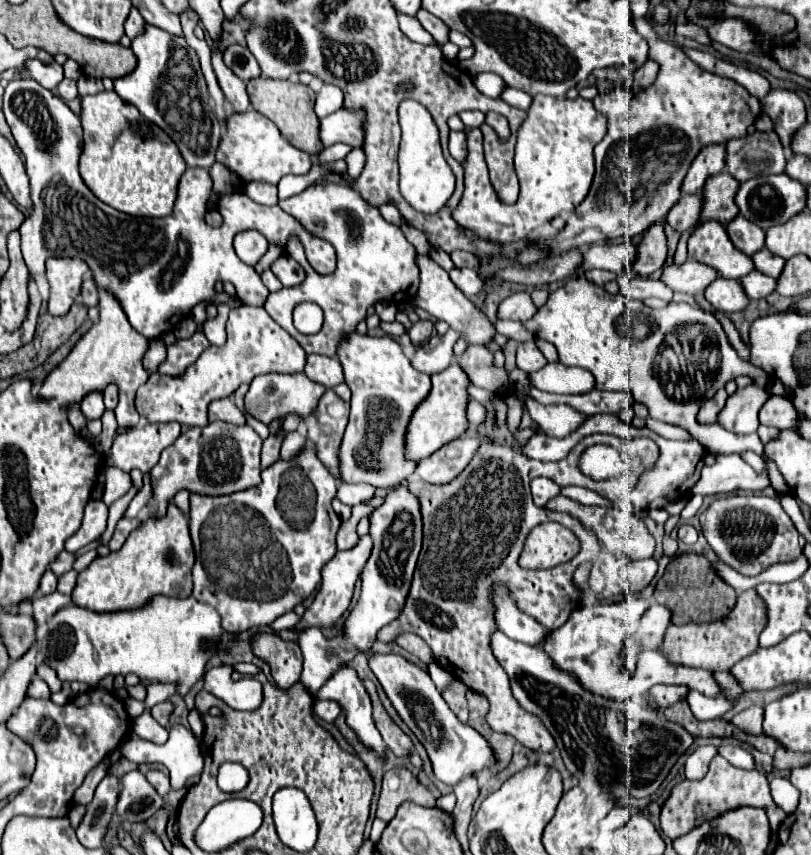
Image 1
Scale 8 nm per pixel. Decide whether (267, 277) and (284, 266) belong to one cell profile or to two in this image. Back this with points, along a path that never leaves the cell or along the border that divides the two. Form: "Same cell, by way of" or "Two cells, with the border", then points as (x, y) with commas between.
Two cells, with the border (270, 269), (274, 273), (274, 276), (276, 276), (276, 278), (278, 278), (278, 280), (280, 280), (280, 282), (283, 284), (283, 287)

